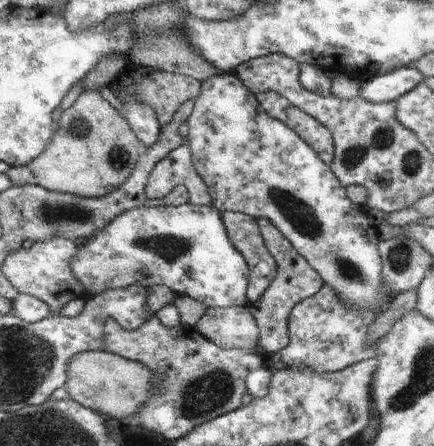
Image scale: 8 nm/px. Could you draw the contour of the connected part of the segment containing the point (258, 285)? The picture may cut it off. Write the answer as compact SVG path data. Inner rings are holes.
M225 211L222 222L231 244L249 266L246 300L247 303L255 303L277 274L275 260L264 244L256 219L239 212Z

